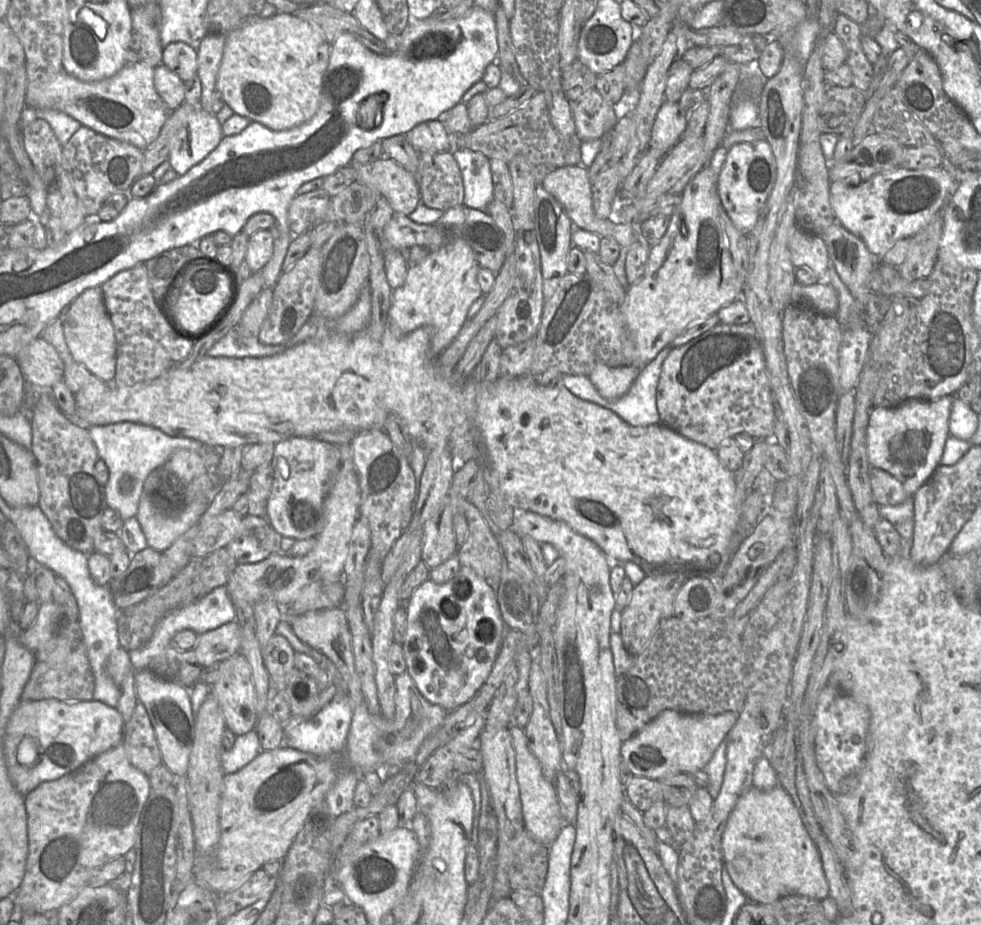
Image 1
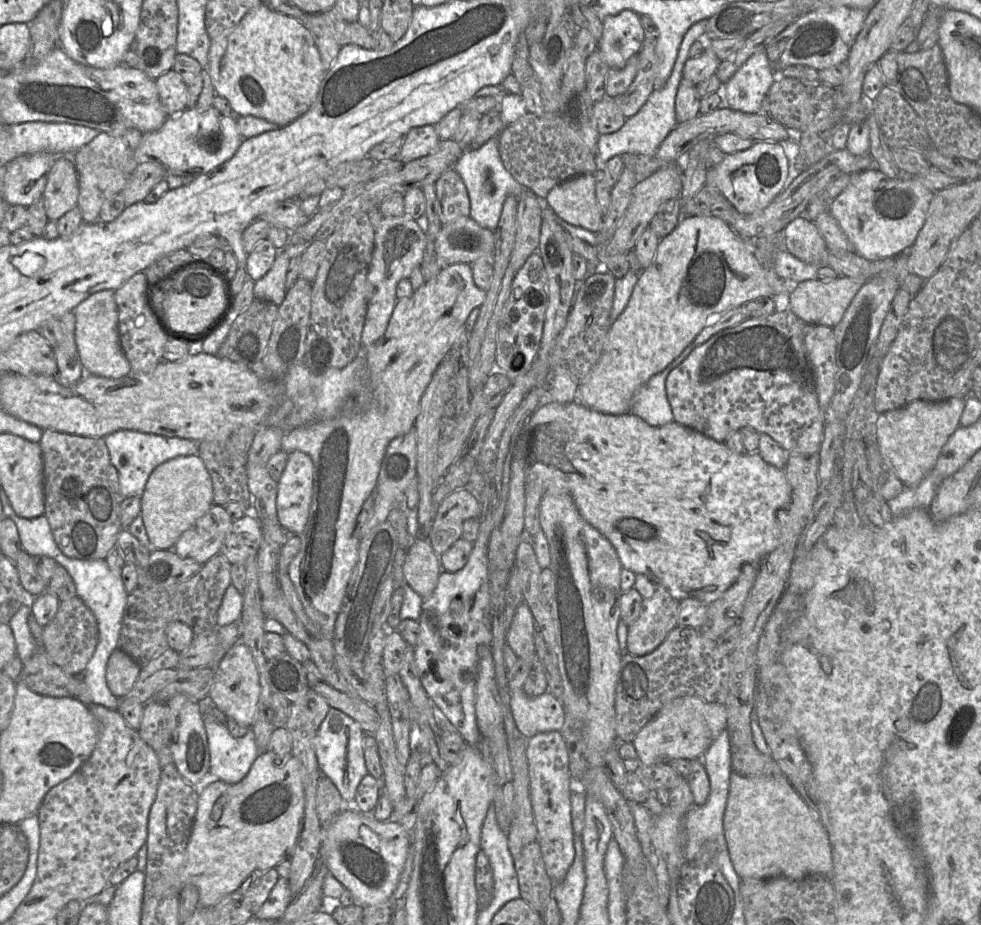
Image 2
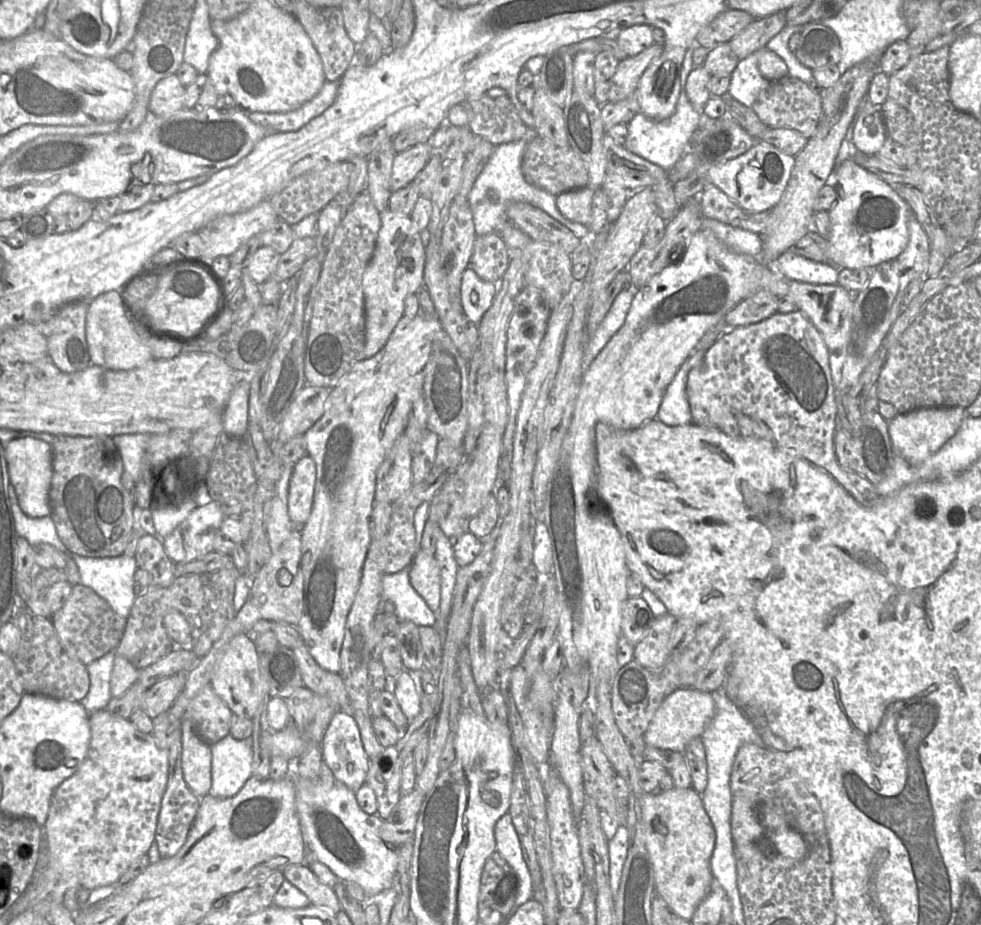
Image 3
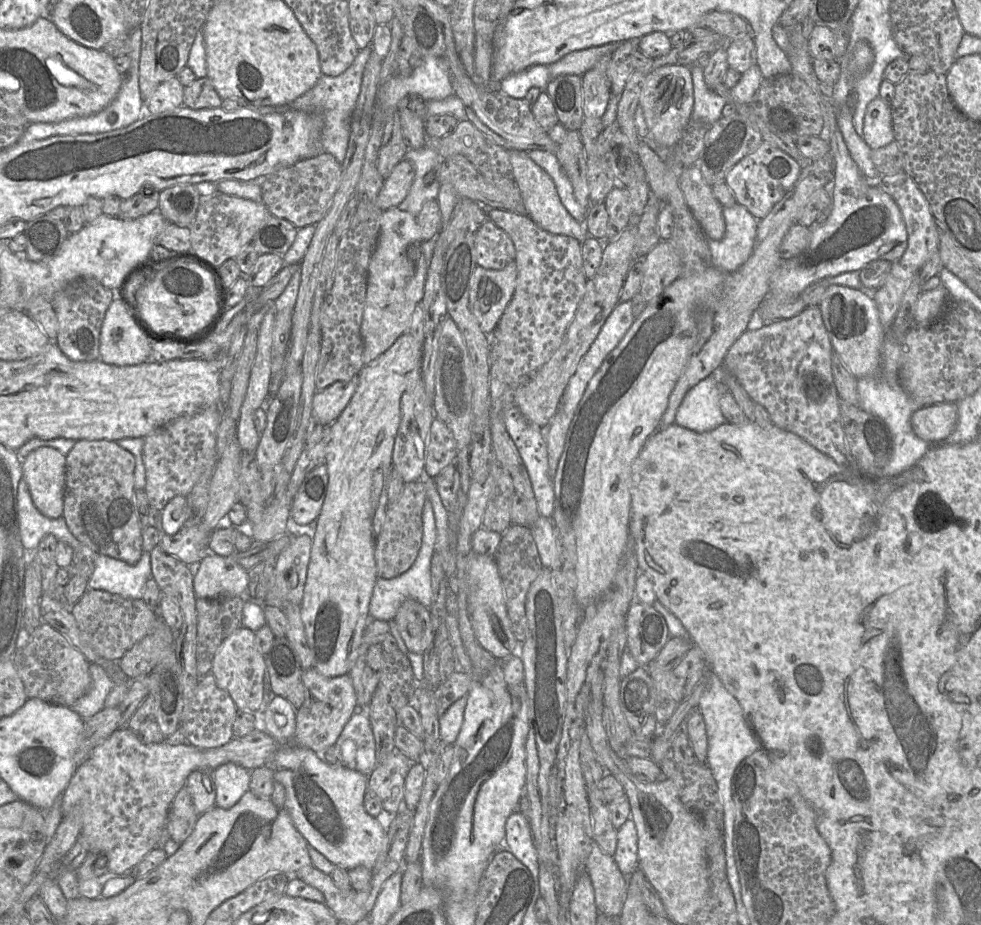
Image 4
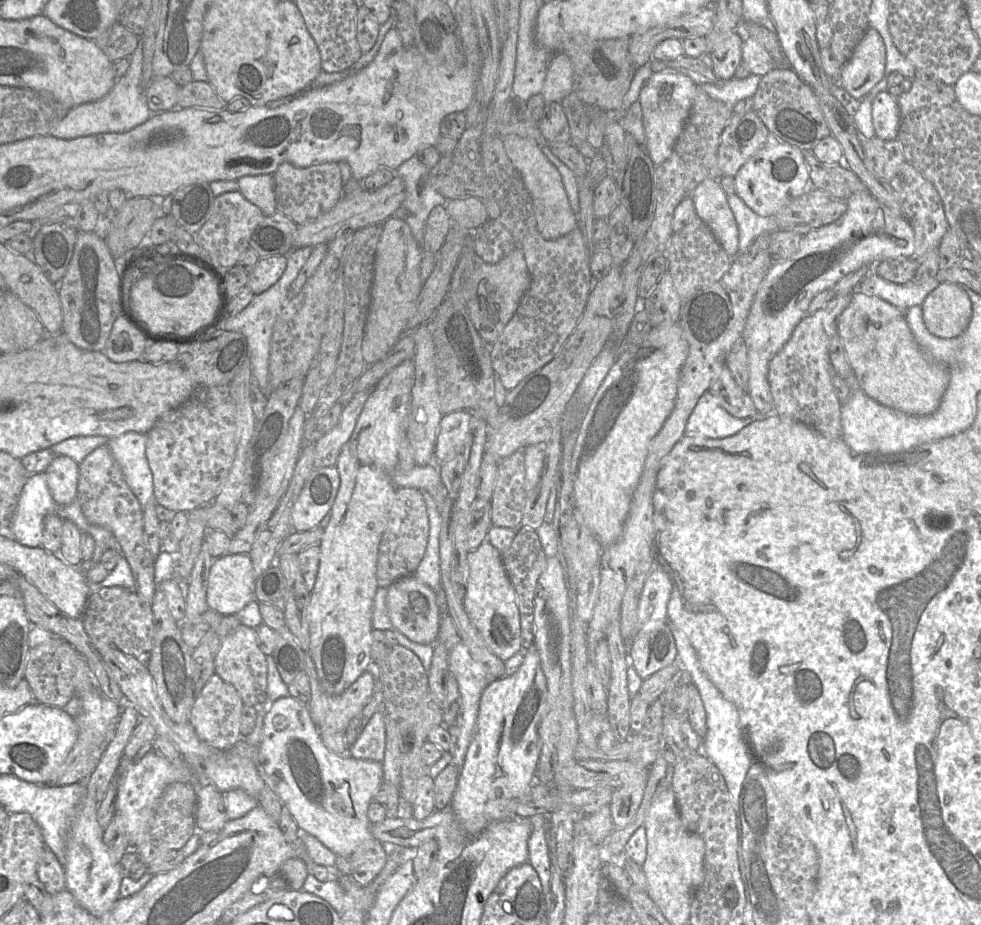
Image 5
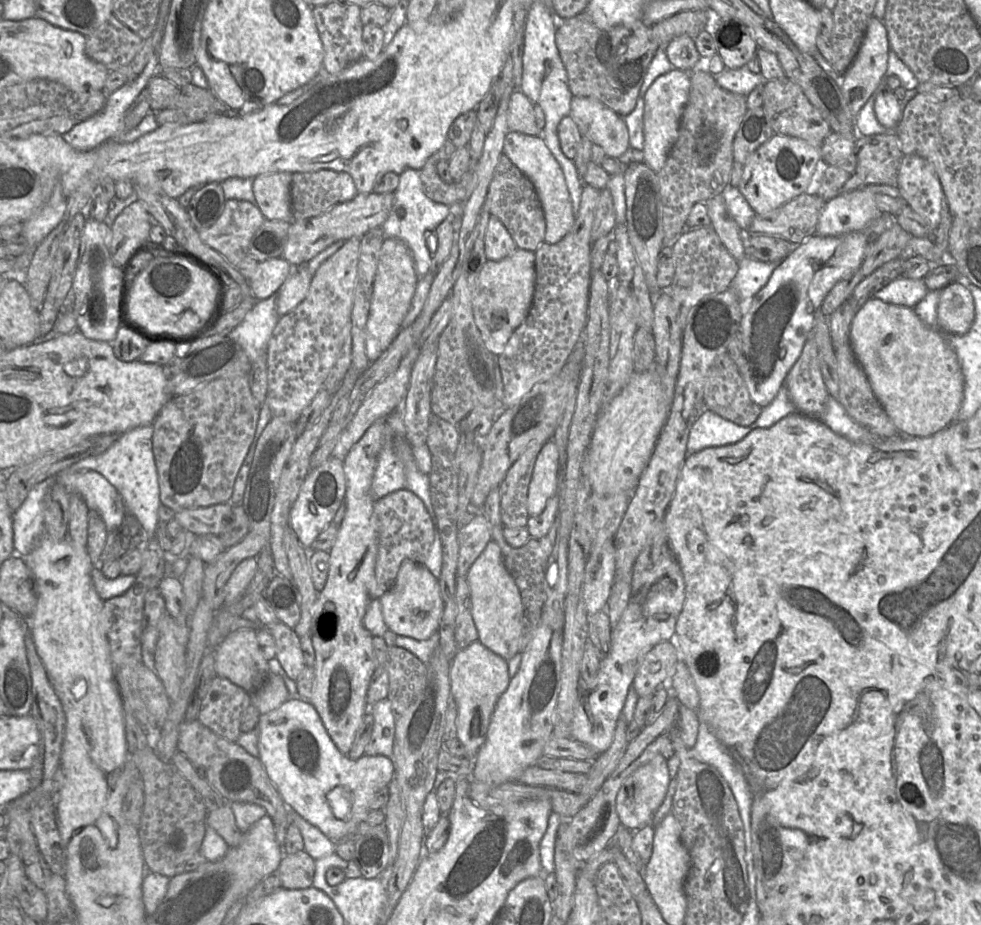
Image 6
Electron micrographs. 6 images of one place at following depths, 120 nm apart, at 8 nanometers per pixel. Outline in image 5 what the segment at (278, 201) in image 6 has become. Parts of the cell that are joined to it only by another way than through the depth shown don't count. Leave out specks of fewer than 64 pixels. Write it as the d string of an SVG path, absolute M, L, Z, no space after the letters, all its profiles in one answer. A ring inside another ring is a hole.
M273 175L244 176L237 179L237 183L238 191L249 202L259 207L265 216L271 216L277 212Z

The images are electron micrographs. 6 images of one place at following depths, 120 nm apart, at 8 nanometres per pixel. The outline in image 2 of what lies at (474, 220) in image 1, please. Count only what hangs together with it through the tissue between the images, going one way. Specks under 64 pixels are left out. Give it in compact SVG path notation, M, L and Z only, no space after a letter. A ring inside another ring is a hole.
M461 216L442 225L435 240L437 262L442 268L453 263L472 264L483 256L493 255L494 248L494 231L479 226L470 216Z

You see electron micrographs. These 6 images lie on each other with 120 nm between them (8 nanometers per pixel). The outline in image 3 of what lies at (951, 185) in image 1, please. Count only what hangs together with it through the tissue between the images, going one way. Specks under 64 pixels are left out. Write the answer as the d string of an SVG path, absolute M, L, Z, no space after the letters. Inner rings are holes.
M853 159L840 162L832 180L838 197L829 210L829 262L839 269L874 268L897 257L909 241L908 222L912 213L906 201Z

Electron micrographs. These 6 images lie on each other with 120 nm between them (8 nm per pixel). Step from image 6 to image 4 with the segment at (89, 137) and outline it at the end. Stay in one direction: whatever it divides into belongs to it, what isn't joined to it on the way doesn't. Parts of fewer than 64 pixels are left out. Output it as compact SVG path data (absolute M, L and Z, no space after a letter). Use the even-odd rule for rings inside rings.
M139 28L132 29L131 38L131 64L124 74L122 87L114 100L103 110L84 117L74 117L58 123L31 123L18 142L30 142L43 140L56 135L80 135L80 134L99 134L131 125L139 120L144 114L144 102L139 88L139 65L141 55L142 33Z

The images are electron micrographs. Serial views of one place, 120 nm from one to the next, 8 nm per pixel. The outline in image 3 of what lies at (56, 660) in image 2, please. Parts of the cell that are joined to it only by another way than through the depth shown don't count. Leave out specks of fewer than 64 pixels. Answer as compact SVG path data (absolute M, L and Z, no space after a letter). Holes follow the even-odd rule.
M77 584L73 586L63 608L52 616L51 621L67 654L88 666L118 647L124 634L127 617L117 614L92 588Z

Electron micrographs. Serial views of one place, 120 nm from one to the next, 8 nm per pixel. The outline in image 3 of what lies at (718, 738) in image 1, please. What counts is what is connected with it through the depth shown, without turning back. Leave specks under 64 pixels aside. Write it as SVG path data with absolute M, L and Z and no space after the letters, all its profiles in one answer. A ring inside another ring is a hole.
M680 688L661 703L647 730L643 734L645 745L683 753L688 743L701 737L716 712L711 693L695 688Z

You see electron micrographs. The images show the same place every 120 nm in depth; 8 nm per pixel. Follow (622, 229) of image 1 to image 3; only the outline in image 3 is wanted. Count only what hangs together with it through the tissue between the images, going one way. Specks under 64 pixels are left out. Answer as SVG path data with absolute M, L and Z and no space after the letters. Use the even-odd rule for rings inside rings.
M590 186L556 195L556 206L567 219L589 225L594 189Z

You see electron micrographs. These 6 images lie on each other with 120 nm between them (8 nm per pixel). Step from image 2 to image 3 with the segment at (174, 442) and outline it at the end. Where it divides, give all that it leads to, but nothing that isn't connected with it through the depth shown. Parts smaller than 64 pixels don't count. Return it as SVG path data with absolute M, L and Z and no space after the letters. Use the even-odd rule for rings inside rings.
M122 434L112 437L112 441L120 452L124 472L136 484L142 469L142 461L151 435Z

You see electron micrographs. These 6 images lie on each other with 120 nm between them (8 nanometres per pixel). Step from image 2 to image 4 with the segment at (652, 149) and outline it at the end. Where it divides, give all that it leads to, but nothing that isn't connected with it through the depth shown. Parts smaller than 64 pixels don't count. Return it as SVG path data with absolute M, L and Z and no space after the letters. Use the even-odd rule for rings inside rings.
M697 64L690 66L693 80L694 105L690 122L715 123L722 118L723 107L730 103L714 93L704 80L703 68Z

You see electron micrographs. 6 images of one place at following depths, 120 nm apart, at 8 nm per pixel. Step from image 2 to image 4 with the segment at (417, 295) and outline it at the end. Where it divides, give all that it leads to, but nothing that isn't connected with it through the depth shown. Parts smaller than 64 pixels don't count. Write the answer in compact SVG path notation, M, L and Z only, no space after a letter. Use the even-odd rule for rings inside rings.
M515 260L501 270L477 265L470 277L470 309L481 330L489 337L513 298L516 281ZM409 331L402 334L394 344L385 351L381 356L364 365L359 372L357 379L358 384L356 391L351 398L349 404L340 414L340 416L333 421L330 425L330 441L327 447L325 465L327 467L329 481L327 493L323 502L321 512L315 521L315 530L312 535L312 546L310 561L307 570L307 578L304 586L304 594L301 602L301 619L304 625L305 635L308 646L312 651L314 657L314 668L324 676L336 677L347 675L354 664L357 656L358 649L362 644L364 631L372 619L369 613L369 606L373 588L377 580L376 563L374 559L375 544L381 527L386 518L386 511L388 508L387 502L387 488L392 473L392 452L394 447L395 438L400 426L401 420L401 400L404 393L416 384L419 379L420 371L423 362L423 342L420 342Z

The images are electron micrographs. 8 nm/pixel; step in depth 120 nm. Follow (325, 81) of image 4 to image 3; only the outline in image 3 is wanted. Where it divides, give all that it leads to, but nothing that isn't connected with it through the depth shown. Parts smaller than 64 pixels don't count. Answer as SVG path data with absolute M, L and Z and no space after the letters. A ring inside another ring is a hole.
M339 80L326 81L314 98L301 107L285 113L246 112L249 119L270 132L297 131L321 115L335 101Z

